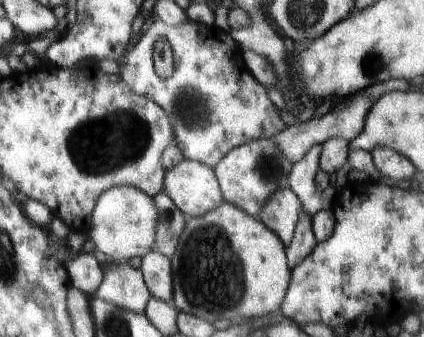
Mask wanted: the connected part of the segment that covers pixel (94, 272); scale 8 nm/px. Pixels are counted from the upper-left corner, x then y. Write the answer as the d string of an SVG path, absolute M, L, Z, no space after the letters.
M80 252L76 259L65 263L65 270L73 287L81 289L91 297L96 297L105 282L104 265L93 253Z

